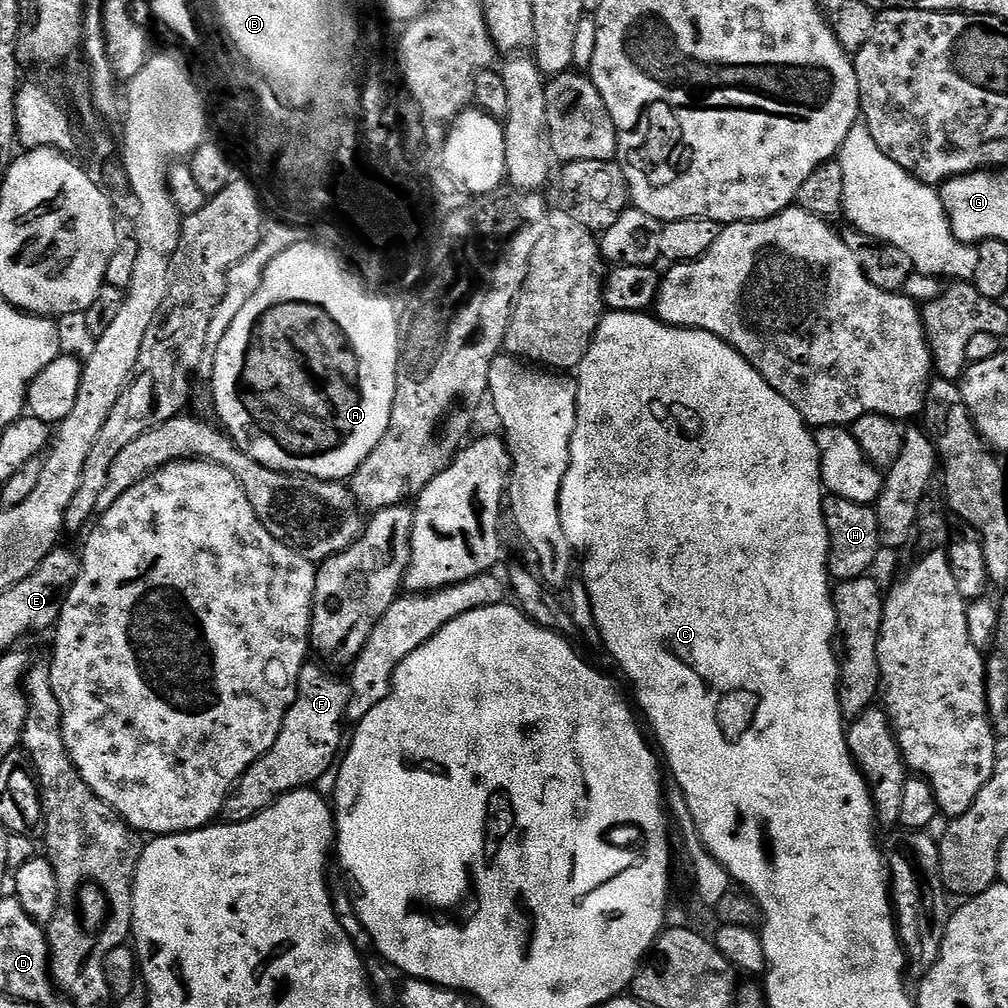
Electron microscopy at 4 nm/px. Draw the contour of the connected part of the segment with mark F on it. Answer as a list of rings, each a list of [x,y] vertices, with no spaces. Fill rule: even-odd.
[[[305,663],[300,671],[296,683],[296,701],[282,722],[278,738],[274,738],[274,746],[270,746],[265,756],[258,758],[258,762],[246,769],[238,781],[238,790],[233,791],[224,801],[222,816],[227,823],[246,822],[281,800],[287,792],[319,785],[319,780],[328,771],[333,771],[346,744],[344,724],[348,720],[350,688],[334,673],[327,672],[332,670],[323,663],[312,663]]]

